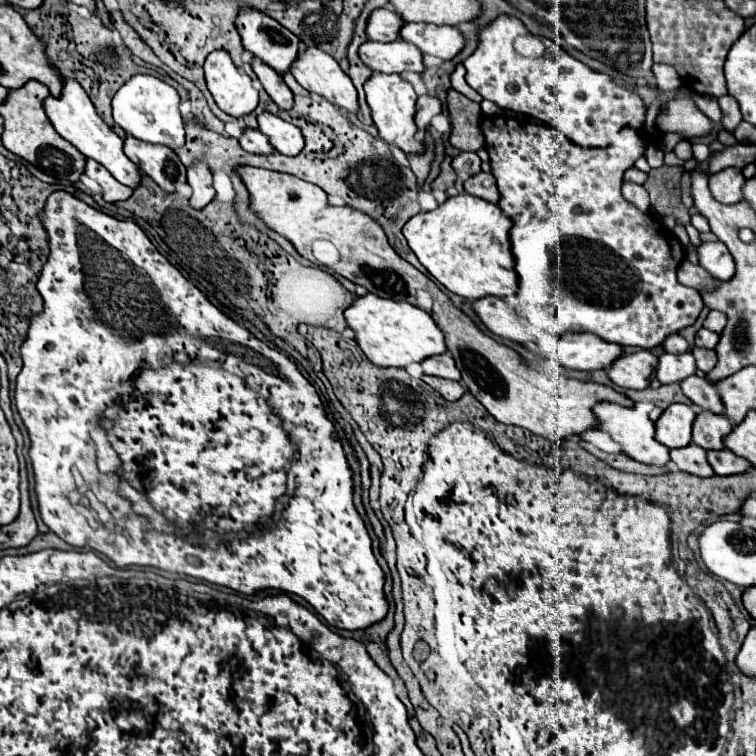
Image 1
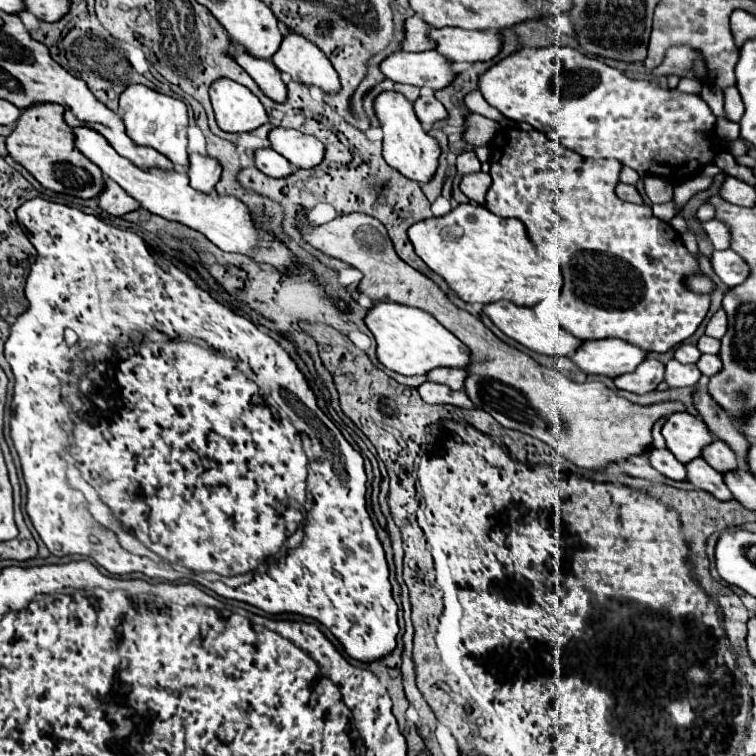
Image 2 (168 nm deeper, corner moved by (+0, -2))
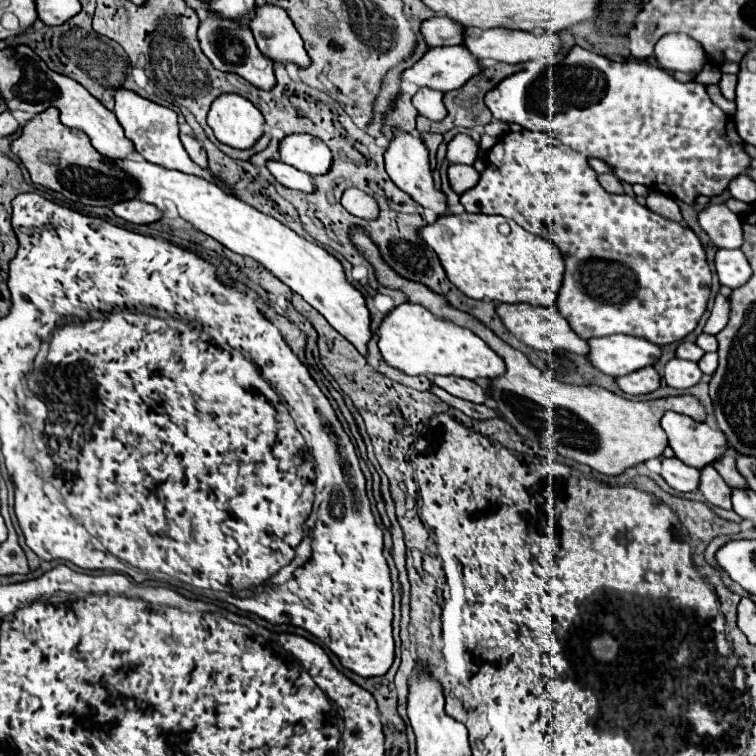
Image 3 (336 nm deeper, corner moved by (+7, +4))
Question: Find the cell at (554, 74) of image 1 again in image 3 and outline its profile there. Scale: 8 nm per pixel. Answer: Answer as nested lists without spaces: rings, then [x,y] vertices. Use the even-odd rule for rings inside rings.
[[[575,46],[557,66],[535,68],[533,64],[505,78],[485,96],[485,104],[495,120],[515,122],[533,132],[545,132],[589,158],[603,160],[621,182],[643,184],[649,190],[655,188],[685,204],[693,204],[697,196],[711,198],[723,194],[729,182],[751,164],[751,156],[745,152],[745,142],[737,134],[735,122],[713,104],[703,84],[677,82],[667,70],[647,62],[611,62],[581,46]]]

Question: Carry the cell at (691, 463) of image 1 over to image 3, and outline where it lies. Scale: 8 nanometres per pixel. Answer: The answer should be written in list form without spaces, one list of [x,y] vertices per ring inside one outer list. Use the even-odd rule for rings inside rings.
[[[705,468],[705,472],[701,472],[701,492],[713,506],[731,510],[731,488],[715,468]]]

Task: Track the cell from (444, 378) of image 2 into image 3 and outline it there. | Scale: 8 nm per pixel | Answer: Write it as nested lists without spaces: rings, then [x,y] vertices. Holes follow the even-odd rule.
[[[435,376],[433,384],[443,388],[445,392],[457,396],[457,398],[463,398],[463,400],[469,400],[469,402],[475,402],[475,404],[485,404],[489,400],[489,394],[479,384],[475,384],[471,380],[457,380],[457,378],[447,378],[447,376]]]

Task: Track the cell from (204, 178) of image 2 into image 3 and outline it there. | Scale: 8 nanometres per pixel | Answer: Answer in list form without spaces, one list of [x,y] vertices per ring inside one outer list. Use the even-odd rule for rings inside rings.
[[[181,134],[181,144],[183,144],[183,148],[185,148],[187,154],[189,154],[189,158],[191,158],[195,164],[199,164],[201,168],[207,168],[207,154],[205,154],[203,146],[201,146],[193,136]]]

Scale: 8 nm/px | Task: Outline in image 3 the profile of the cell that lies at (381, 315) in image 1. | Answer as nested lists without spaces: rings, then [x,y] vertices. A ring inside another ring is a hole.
[[[405,302],[389,312],[379,326],[379,350],[385,362],[405,374],[441,374],[467,380],[499,378],[505,374],[505,362],[469,328],[461,328],[445,318],[437,318],[421,304]]]

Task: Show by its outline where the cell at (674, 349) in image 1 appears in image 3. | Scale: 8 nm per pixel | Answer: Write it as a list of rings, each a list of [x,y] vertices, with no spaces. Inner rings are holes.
[[[681,342],[677,348],[677,356],[683,360],[691,360],[691,362],[699,362],[703,358],[703,354],[705,352],[693,342]]]

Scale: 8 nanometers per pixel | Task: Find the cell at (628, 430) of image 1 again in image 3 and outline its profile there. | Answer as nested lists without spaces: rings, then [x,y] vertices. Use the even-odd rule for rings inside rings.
[[[663,458],[661,464],[663,464],[661,476],[671,488],[679,492],[693,492],[699,488],[699,472],[695,468],[681,464],[681,460],[677,458]]]

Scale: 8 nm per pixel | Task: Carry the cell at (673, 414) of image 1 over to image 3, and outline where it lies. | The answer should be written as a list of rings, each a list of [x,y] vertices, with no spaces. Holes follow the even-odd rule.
[[[665,412],[661,426],[663,426],[663,430],[669,438],[669,446],[675,450],[677,458],[697,470],[711,466],[729,448],[721,430],[695,422],[689,416]]]

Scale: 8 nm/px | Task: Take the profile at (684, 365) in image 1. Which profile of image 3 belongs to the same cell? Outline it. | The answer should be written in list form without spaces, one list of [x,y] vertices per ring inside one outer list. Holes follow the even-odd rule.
[[[673,358],[667,362],[665,366],[665,382],[671,388],[691,388],[695,384],[701,382],[703,372],[699,370],[697,364],[681,360],[681,358]]]

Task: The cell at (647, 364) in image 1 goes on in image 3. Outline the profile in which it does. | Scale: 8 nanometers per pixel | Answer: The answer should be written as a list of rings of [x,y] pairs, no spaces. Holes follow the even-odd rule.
[[[651,366],[649,368],[641,368],[637,372],[631,372],[627,376],[617,378],[619,388],[625,394],[631,394],[631,396],[641,396],[641,394],[655,392],[659,388],[659,382],[661,382],[661,376]]]

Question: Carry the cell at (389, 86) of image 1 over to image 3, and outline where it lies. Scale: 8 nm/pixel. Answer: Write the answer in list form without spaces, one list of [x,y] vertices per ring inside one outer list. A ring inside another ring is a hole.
[[[395,132],[395,138],[391,140],[387,152],[385,152],[385,168],[389,178],[395,182],[397,188],[407,192],[419,206],[429,208],[435,212],[435,216],[445,216],[447,214],[447,196],[433,186],[431,170],[429,170],[429,156],[427,148],[421,142],[421,138],[407,134],[407,132]]]

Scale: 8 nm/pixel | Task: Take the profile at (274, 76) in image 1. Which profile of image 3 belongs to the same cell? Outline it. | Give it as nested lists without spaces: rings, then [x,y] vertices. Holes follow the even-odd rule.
[[[209,12],[209,16],[205,20],[201,20],[197,36],[199,36],[199,44],[201,44],[203,54],[211,60],[211,64],[217,70],[239,74],[241,78],[245,78],[247,82],[251,82],[253,86],[257,86],[261,90],[269,90],[269,86],[275,84],[273,60],[269,60],[267,56],[261,54],[251,30],[245,24],[239,24],[237,20],[223,18],[223,16]]]

